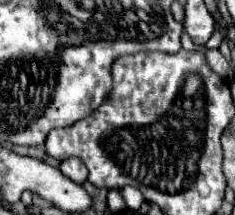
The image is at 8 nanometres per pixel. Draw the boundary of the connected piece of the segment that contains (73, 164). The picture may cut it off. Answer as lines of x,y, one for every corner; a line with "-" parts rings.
69,157
67,161
61,161
59,171
61,171
65,177
69,177
71,181
79,183
79,185
83,185
83,183
87,181
87,175
89,175
89,171
87,171
87,167
83,165
83,161
79,161
79,159
75,159
75,157

